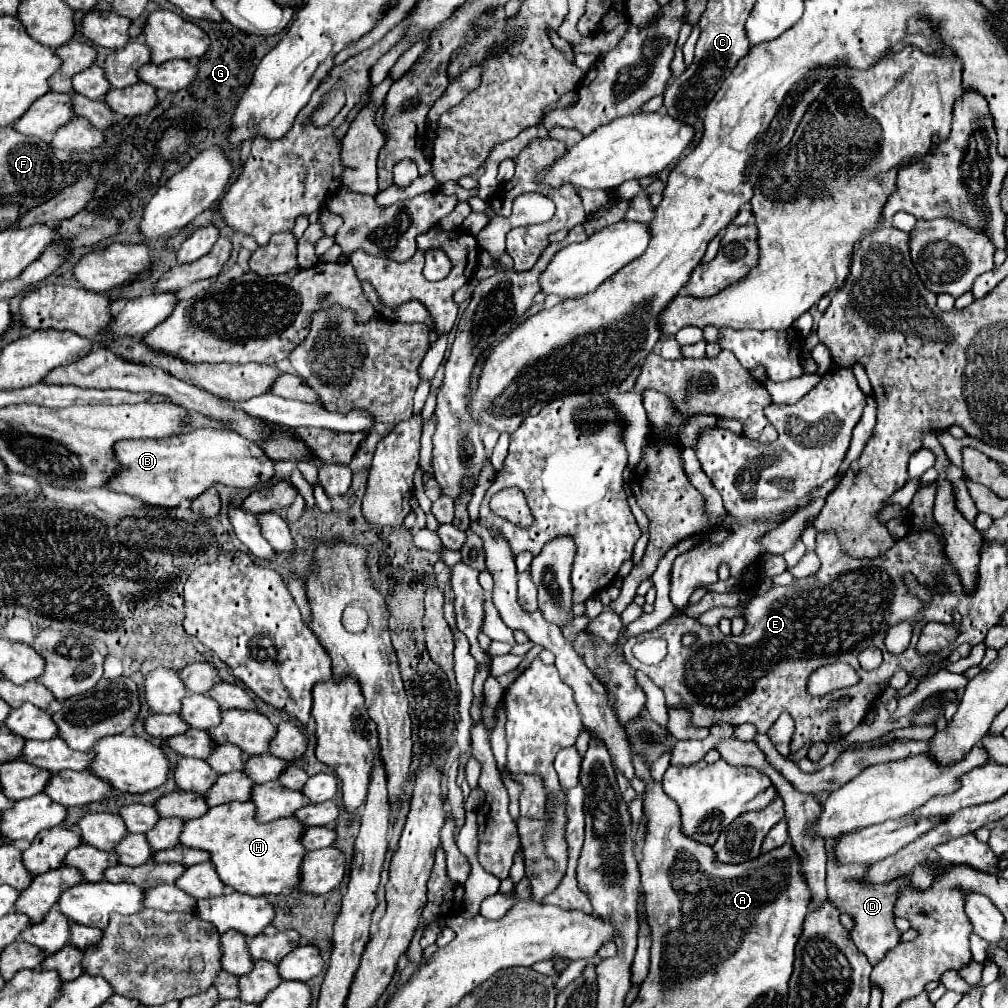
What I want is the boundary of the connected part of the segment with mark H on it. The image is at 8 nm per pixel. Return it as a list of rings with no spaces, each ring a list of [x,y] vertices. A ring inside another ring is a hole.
[[[225,803],[211,807],[207,815],[191,819],[185,823],[181,833],[181,843],[187,847],[203,849],[211,853],[211,861],[221,877],[221,881],[227,887],[233,887],[235,891],[247,893],[247,895],[279,895],[287,887],[295,887],[301,881],[301,863],[307,853],[307,849],[301,843],[301,835],[305,831],[305,825],[299,819],[277,819],[271,823],[259,823],[255,819],[255,803]]]

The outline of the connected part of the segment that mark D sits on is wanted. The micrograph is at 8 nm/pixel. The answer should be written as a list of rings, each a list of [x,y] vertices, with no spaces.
[[[827,839],[825,847],[827,847],[827,891],[829,891],[829,901],[831,905],[835,905],[841,913],[847,913],[853,917],[855,925],[849,931],[851,941],[855,943],[855,947],[867,955],[871,965],[877,965],[887,951],[891,951],[895,945],[899,945],[901,933],[895,929],[893,925],[893,905],[897,899],[897,889],[901,885],[905,885],[909,881],[909,875],[899,877],[887,885],[863,885],[857,879],[861,879],[867,871],[867,867],[863,865],[837,865],[835,857],[833,857],[833,847],[839,839]]]

